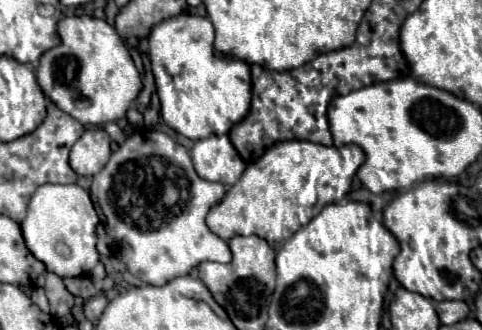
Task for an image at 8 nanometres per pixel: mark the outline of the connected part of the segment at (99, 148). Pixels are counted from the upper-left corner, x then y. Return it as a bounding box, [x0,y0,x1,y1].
[69,127,111,177]

